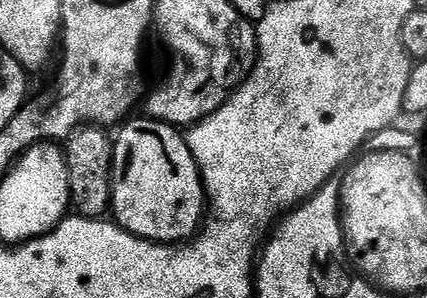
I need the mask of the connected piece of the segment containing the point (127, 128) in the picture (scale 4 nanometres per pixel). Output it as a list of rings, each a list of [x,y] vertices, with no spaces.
[[[142,118],[124,122],[118,128],[119,139],[117,135],[114,140],[115,167],[111,171],[111,211],[114,222],[137,237],[154,243],[186,243],[195,238],[205,219],[205,192],[199,166],[195,164],[186,138],[176,128],[158,119]]]

